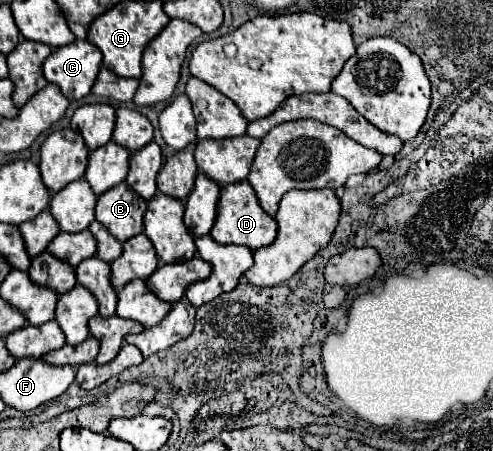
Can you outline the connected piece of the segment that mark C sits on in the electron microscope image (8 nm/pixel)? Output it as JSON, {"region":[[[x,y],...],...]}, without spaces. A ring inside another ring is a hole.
{"region":[[[75,39],[73,43],[55,49],[43,63],[43,73],[49,83],[57,83],[65,97],[85,97],[99,73],[103,55],[89,41]]]}

